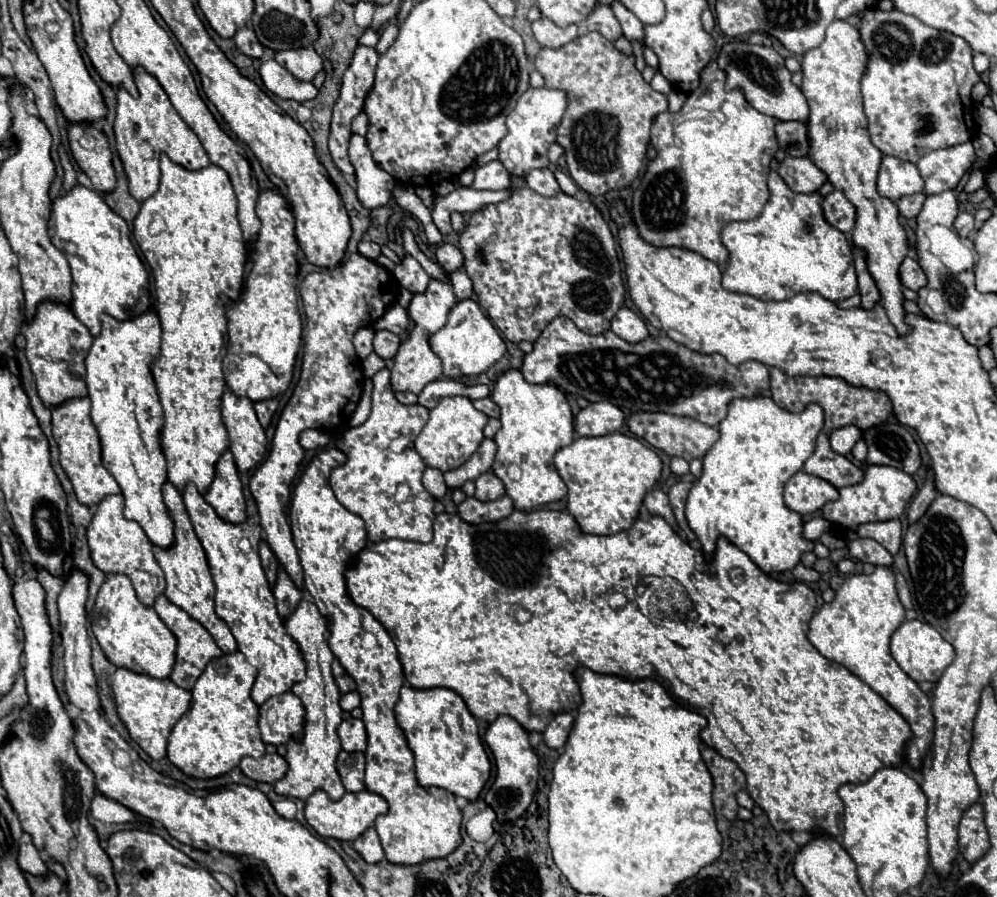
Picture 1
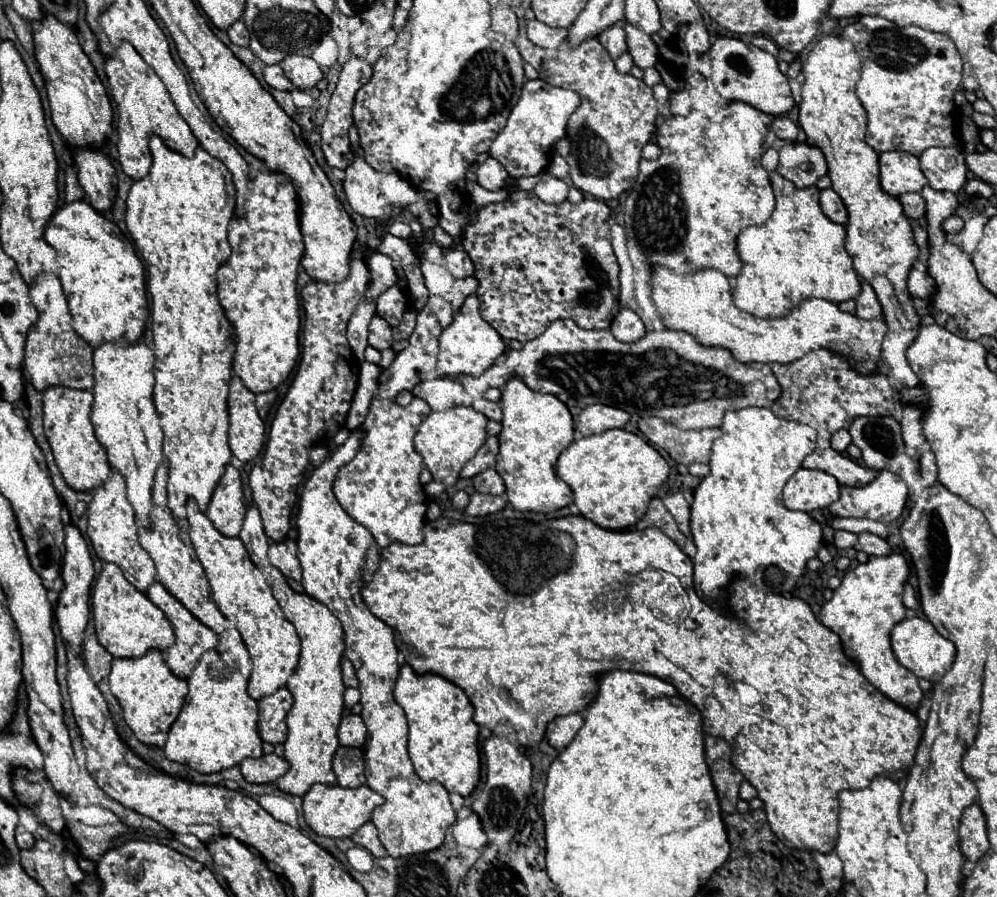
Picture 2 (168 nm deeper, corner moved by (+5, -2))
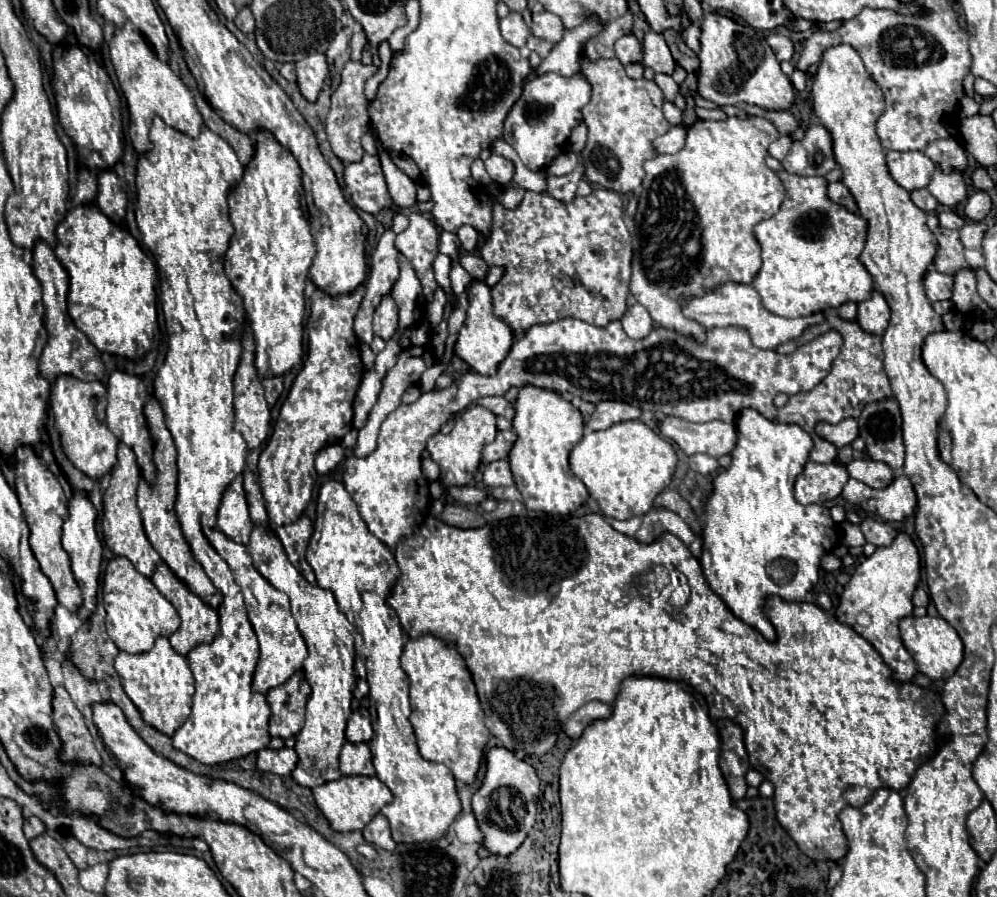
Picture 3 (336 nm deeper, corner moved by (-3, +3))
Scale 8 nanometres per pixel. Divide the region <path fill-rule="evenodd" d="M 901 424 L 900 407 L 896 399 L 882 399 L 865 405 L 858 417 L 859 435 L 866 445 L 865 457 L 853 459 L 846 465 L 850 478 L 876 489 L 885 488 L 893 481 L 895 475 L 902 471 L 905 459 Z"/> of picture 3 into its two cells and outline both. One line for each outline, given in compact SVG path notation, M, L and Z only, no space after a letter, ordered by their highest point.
M896 399L870 402L858 417L859 435L866 445L865 456L885 462L898 473L902 471L905 459L901 424Z
M865 456L853 459L846 465L850 478L867 484L870 488L887 487L898 472L892 470L885 462L878 462Z

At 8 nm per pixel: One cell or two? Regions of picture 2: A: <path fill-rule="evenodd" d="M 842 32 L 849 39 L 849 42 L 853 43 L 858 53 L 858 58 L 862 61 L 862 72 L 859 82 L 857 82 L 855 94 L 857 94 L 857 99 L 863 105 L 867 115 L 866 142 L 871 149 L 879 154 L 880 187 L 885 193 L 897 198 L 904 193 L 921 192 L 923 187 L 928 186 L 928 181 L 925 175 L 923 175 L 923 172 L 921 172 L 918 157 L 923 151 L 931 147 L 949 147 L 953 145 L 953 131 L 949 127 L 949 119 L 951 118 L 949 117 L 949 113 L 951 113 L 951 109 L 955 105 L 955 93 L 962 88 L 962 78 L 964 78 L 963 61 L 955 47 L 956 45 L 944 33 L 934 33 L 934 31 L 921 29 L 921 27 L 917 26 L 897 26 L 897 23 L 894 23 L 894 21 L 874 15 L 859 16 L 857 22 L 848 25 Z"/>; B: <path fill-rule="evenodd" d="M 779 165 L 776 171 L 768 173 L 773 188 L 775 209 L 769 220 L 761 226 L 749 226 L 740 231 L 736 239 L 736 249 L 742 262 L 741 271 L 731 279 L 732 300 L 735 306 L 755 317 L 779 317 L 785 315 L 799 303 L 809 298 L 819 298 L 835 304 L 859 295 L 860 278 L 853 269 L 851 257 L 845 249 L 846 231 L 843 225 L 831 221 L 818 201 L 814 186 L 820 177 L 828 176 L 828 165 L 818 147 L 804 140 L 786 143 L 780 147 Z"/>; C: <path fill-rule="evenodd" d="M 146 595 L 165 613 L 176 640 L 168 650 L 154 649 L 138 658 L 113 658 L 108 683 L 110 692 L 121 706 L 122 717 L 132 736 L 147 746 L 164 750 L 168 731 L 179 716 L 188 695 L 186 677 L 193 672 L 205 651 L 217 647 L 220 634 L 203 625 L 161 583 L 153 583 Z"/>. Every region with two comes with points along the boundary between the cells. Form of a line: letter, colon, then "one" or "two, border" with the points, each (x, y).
A: two, border (879, 154), (886, 150), (897, 149), (904, 150), (917, 157)
B: two, border (776, 172), (796, 186), (810, 186), (813, 188)
C: two, border (163, 651), (164, 663), (175, 674), (185, 678)

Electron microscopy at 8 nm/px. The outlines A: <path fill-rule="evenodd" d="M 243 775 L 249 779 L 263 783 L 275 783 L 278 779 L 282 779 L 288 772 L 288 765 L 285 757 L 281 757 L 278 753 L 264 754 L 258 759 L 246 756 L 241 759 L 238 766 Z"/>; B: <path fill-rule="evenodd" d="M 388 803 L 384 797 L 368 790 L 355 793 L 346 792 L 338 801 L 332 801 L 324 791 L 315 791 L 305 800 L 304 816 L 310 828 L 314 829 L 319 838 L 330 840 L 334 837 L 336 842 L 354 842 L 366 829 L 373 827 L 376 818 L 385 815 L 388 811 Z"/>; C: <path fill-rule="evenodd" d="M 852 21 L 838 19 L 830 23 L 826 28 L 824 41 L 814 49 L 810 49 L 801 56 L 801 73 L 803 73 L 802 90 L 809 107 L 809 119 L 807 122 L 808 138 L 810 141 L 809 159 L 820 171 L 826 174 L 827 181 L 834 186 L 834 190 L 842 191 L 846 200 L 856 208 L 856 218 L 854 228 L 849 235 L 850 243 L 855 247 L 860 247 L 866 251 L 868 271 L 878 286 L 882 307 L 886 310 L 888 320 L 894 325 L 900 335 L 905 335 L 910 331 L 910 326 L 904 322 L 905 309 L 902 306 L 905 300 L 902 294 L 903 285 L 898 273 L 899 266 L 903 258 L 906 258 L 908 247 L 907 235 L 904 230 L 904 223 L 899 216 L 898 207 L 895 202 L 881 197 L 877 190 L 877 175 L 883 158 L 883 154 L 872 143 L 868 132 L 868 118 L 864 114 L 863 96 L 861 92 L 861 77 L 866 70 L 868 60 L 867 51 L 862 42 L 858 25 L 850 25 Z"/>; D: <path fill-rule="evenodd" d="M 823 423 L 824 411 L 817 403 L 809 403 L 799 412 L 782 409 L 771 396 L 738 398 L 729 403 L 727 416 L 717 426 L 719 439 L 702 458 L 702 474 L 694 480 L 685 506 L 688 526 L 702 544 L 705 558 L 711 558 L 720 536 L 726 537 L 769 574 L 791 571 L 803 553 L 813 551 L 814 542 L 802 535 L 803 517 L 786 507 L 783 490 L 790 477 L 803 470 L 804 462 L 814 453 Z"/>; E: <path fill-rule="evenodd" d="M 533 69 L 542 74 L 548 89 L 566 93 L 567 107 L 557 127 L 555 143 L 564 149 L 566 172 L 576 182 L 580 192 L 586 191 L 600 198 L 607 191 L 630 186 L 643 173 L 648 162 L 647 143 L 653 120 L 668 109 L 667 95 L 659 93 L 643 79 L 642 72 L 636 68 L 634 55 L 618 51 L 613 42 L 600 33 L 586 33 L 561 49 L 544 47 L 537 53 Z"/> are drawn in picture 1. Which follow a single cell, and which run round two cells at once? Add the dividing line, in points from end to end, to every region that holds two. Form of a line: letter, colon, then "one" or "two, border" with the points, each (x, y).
A: one
B: one
C: one
D: one
E: one

